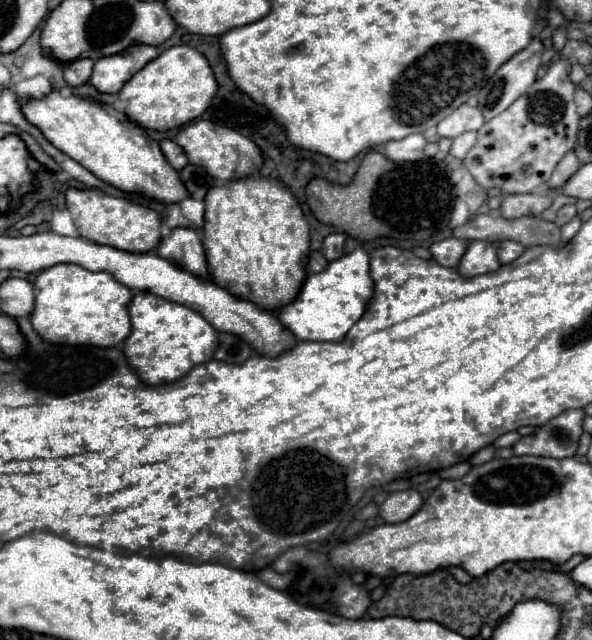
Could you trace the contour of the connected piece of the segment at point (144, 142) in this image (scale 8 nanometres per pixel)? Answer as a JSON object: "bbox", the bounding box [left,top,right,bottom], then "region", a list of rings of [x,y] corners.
{"bbox":[19,88,189,202],"region":[[[57,88],[43,98],[19,98],[19,102],[23,116],[37,126],[55,148],[77,160],[103,182],[109,182],[123,192],[145,194],[147,198],[161,202],[179,202],[189,196],[177,170],[169,166],[159,148],[159,140],[165,134],[141,128],[109,104],[75,94],[63,96]]]}

